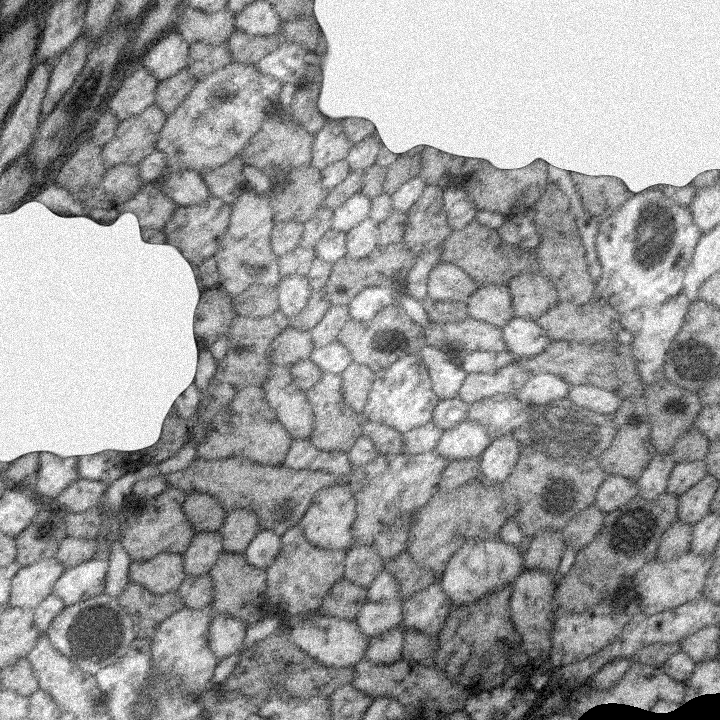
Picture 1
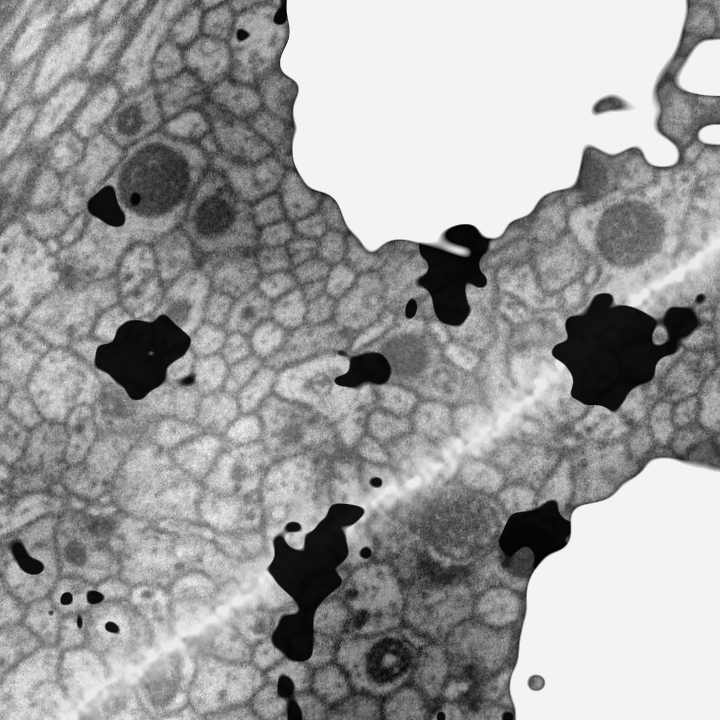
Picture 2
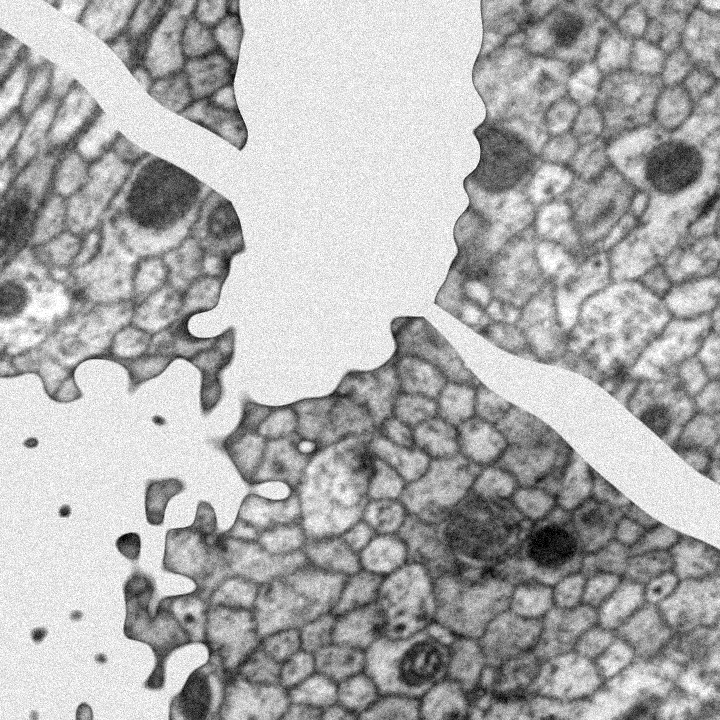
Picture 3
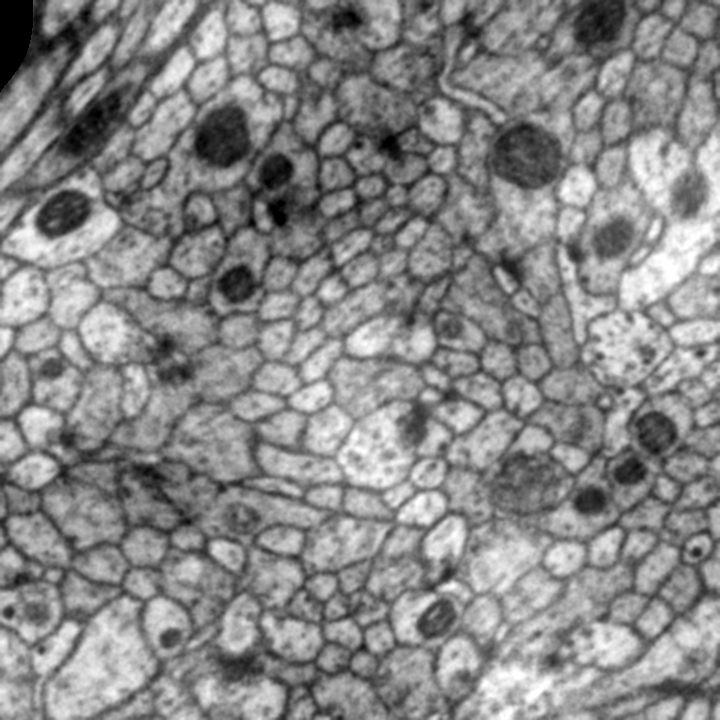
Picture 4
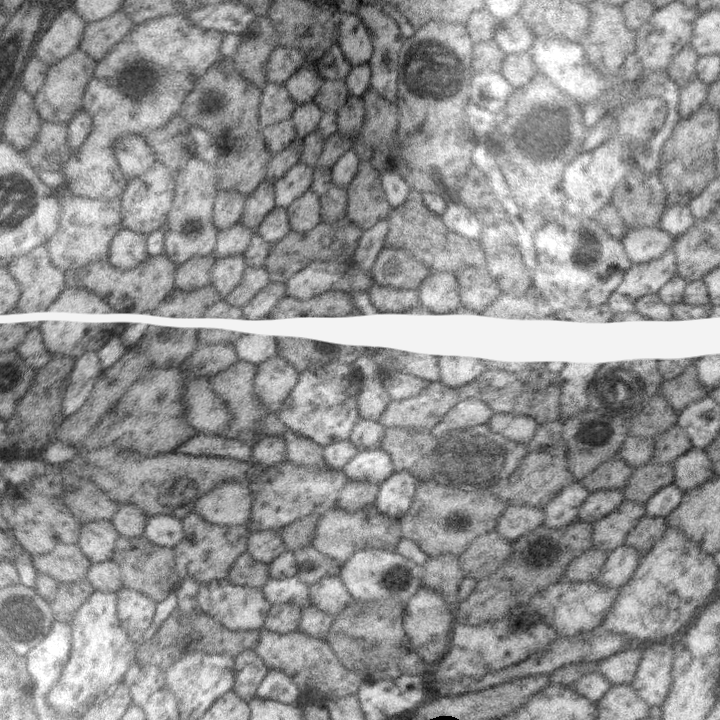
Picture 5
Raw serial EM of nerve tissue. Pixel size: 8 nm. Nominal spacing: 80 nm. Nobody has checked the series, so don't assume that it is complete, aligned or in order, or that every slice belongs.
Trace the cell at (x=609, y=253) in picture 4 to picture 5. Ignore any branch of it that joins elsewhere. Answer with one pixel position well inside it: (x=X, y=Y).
(x=545, y=124)

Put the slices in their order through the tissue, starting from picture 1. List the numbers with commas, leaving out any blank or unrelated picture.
1, 5, 4, 3, 2

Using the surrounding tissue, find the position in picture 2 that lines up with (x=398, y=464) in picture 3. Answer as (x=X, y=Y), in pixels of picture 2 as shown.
(x=364, y=474)

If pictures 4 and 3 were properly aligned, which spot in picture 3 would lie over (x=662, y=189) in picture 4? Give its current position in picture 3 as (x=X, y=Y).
(x=644, y=164)

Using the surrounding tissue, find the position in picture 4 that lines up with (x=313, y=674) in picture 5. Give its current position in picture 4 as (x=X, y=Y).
(x=354, y=717)

